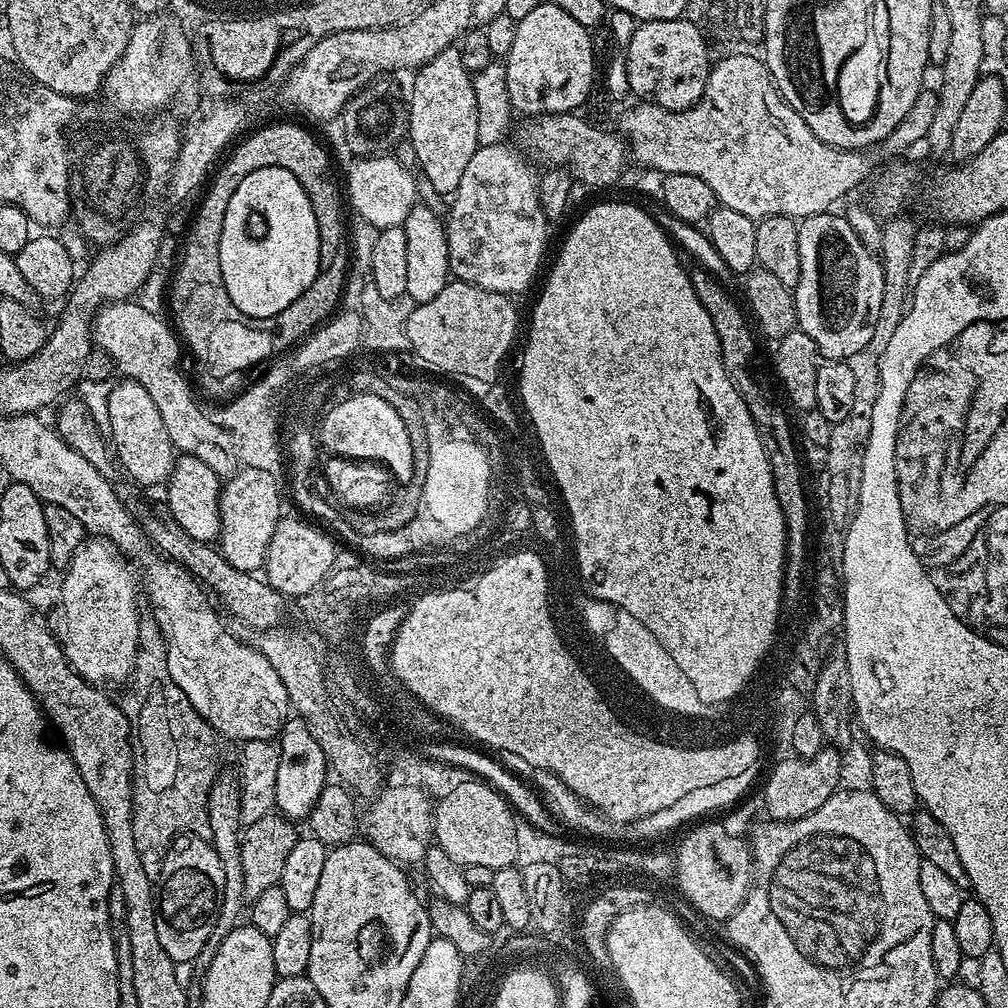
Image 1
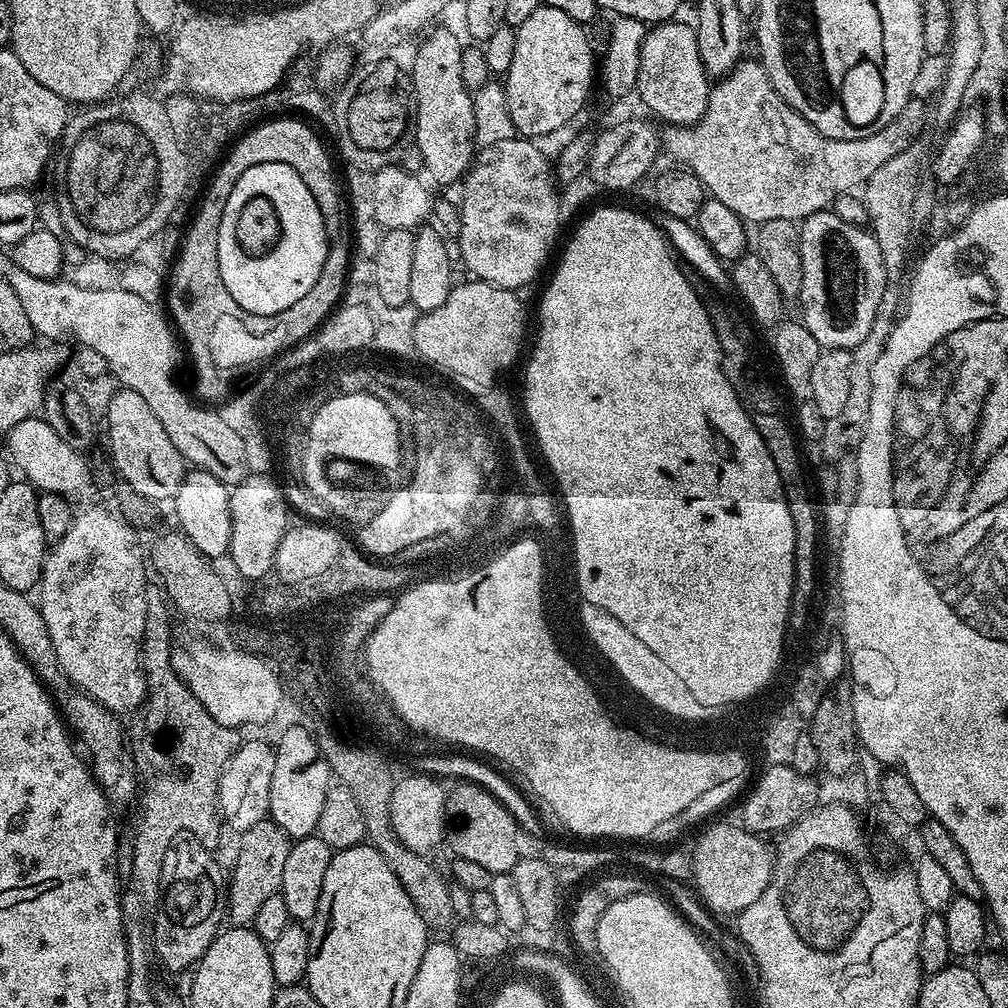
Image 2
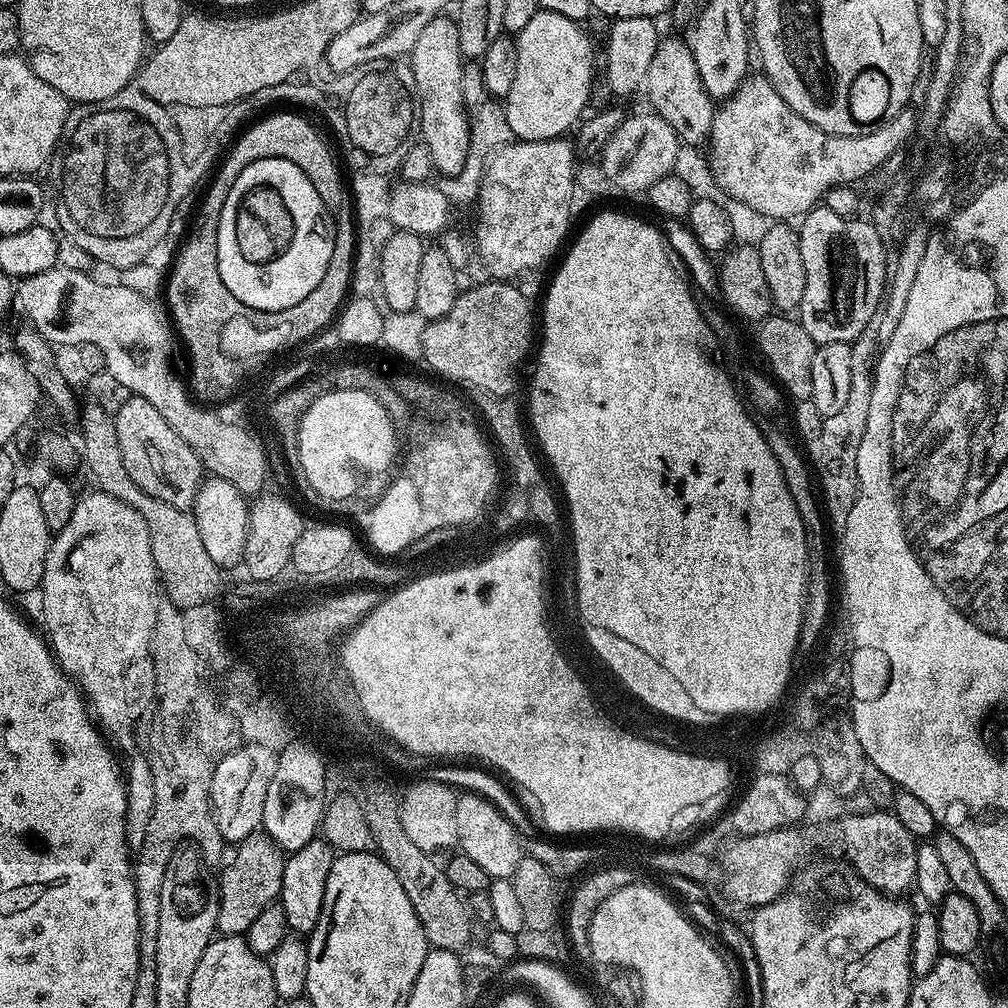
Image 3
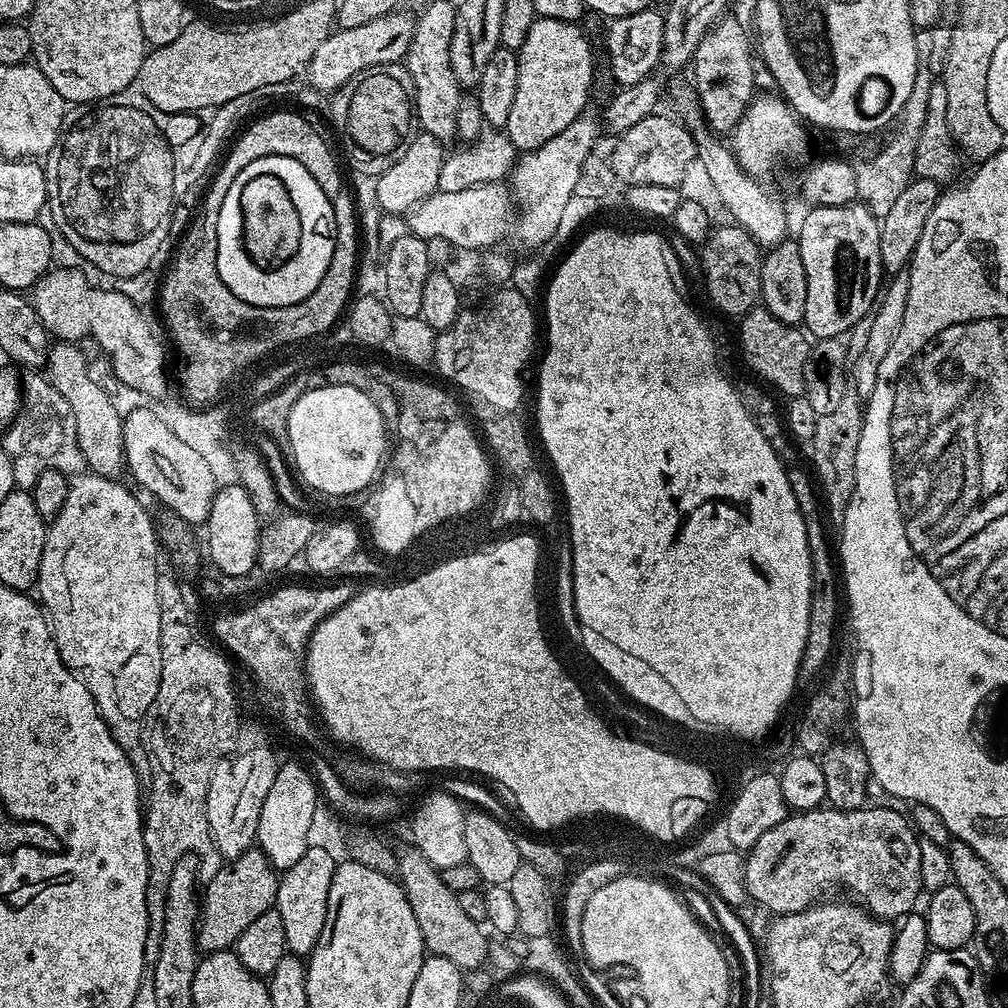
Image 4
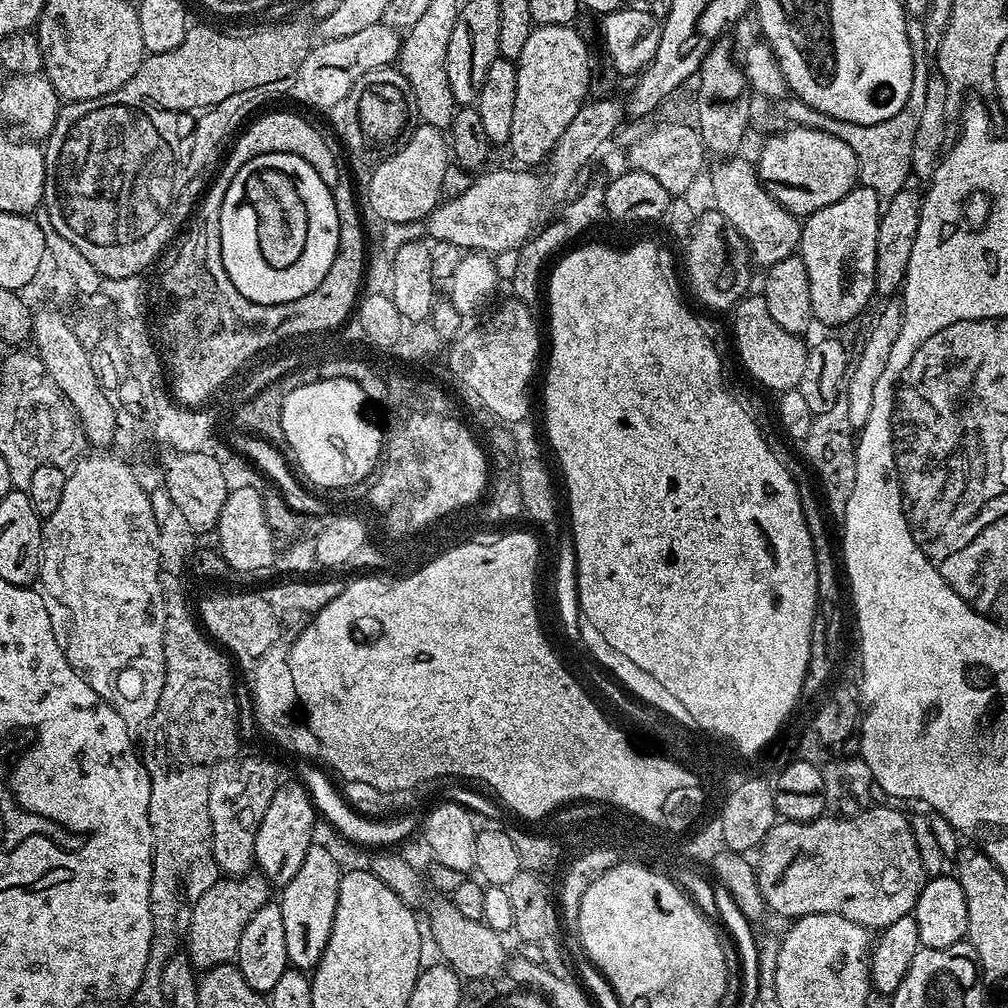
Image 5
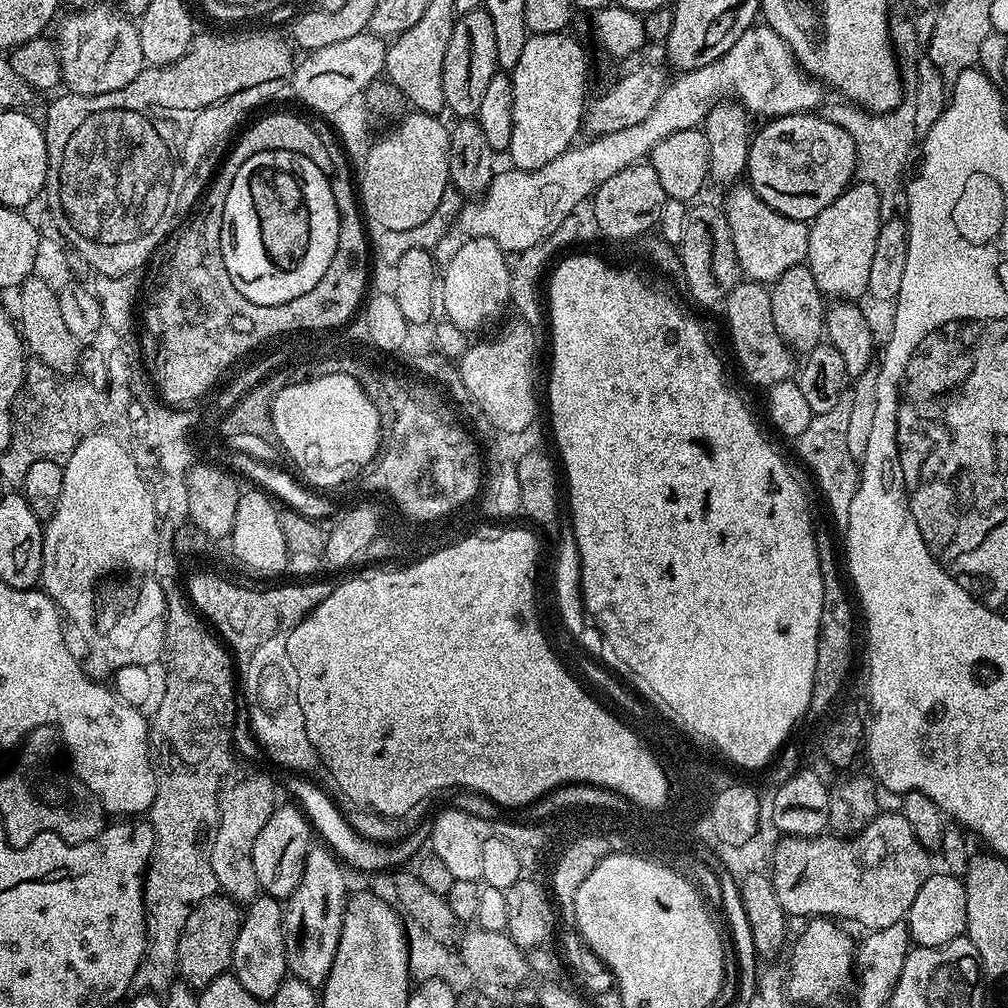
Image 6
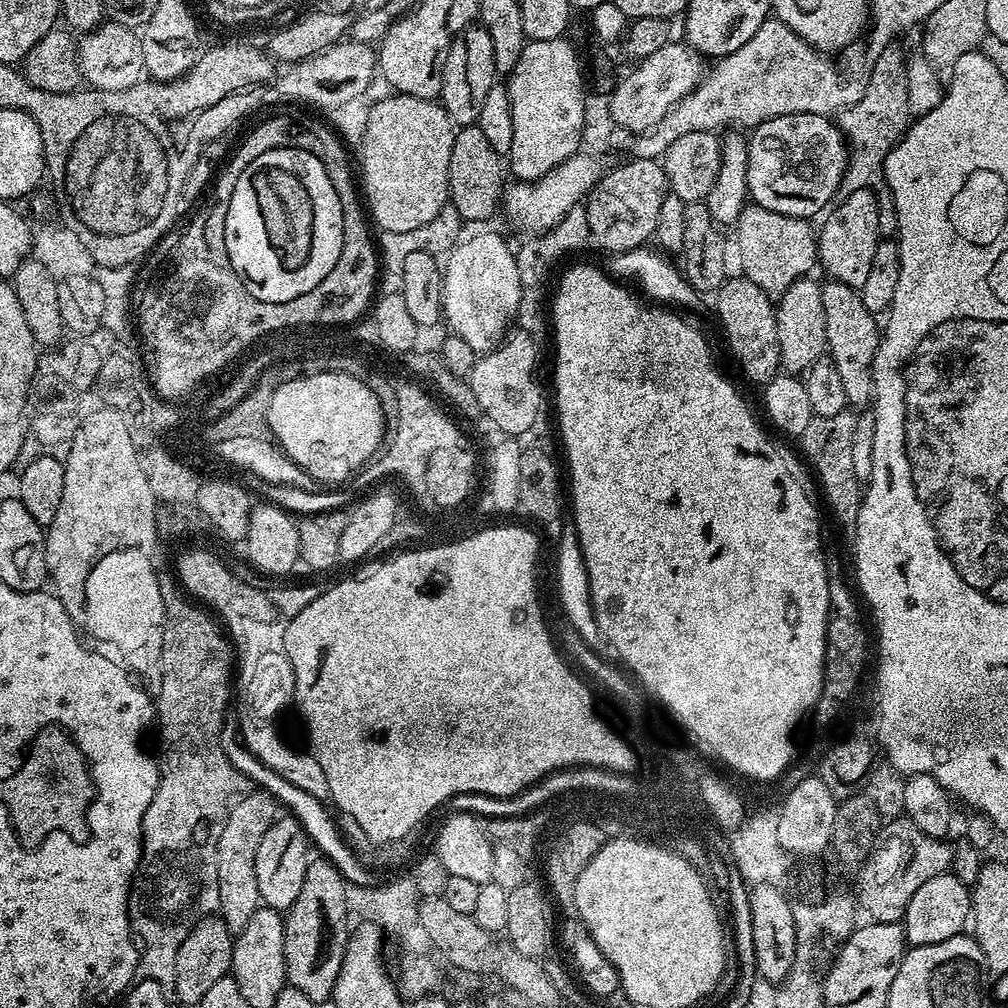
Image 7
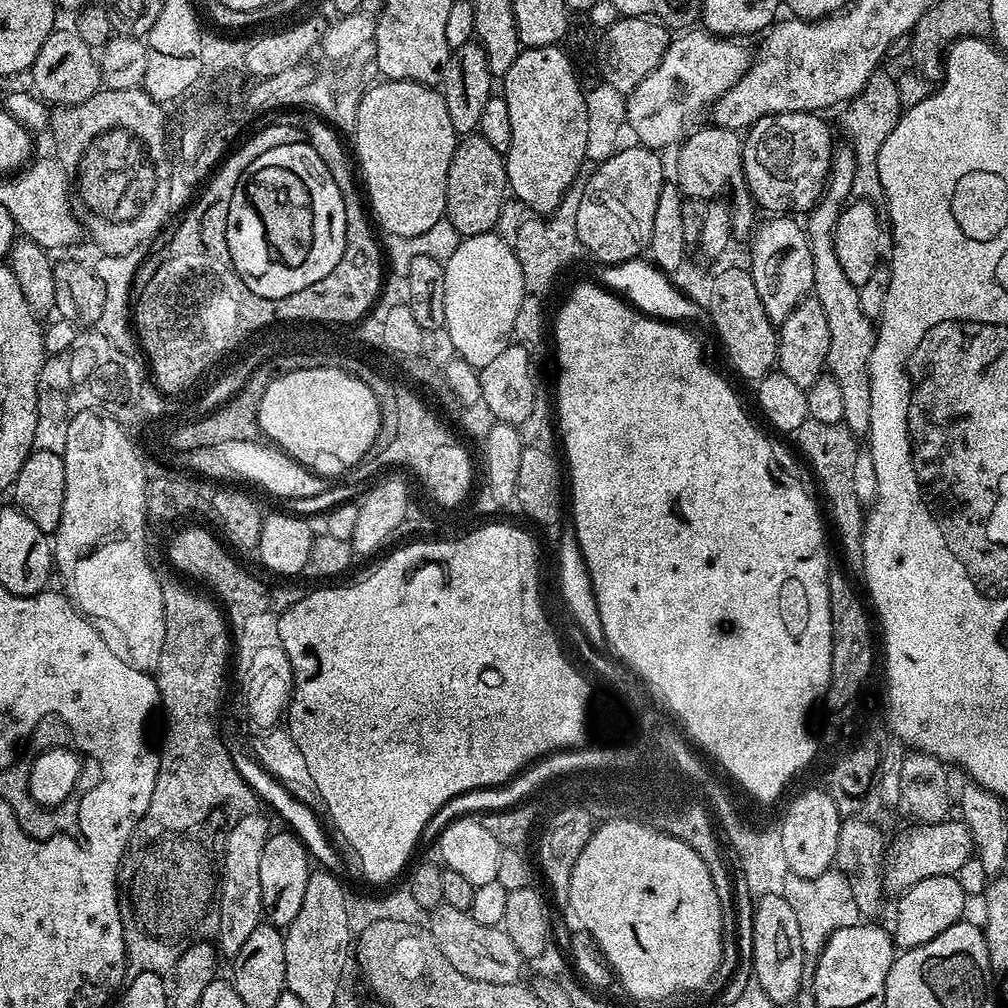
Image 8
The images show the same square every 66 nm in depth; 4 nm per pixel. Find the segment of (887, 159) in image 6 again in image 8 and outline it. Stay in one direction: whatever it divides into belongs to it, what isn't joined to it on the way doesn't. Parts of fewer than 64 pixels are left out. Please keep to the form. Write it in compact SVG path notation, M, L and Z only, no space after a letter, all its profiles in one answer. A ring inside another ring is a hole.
M877 69L867 80L866 86L843 109L842 124L850 136L849 145L855 154L854 182L852 182L853 195L863 195L865 199L883 199L881 179L878 178L878 150L885 142L887 135L894 130L900 120L903 106L899 96L898 83L885 71Z

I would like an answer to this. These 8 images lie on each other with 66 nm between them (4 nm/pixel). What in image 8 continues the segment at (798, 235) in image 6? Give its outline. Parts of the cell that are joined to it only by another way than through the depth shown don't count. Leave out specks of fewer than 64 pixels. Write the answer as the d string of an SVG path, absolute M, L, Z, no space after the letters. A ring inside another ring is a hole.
M776 214L765 222L757 223L751 233L752 249L748 252L747 271L752 273L758 298L766 306L766 314L779 326L784 319L812 291L814 282L814 258L810 254L810 242L805 225L788 214Z

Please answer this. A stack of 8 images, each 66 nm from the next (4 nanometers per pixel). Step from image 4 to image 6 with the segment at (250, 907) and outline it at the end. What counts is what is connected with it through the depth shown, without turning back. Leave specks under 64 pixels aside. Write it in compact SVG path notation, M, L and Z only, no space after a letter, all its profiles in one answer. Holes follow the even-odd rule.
M220 894L202 901L191 912L180 932L176 955L177 973L183 983L194 990L203 990L214 978L231 969L234 942L241 919L239 905Z

